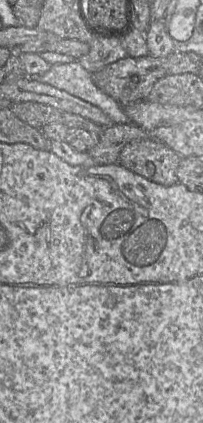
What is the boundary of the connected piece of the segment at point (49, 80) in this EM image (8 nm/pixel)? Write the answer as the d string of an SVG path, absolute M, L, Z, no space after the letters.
M77 61L69 64L51 65L50 70L46 73L31 78L36 78L42 83L66 91L100 108L114 124L130 122L123 107L96 87L92 80L92 73Z

